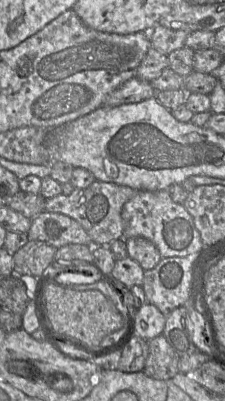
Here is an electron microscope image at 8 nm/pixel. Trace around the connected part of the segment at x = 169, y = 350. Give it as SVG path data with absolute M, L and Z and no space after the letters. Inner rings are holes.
M162 334L148 340L143 372L159 380L171 380L179 372L179 356Z

